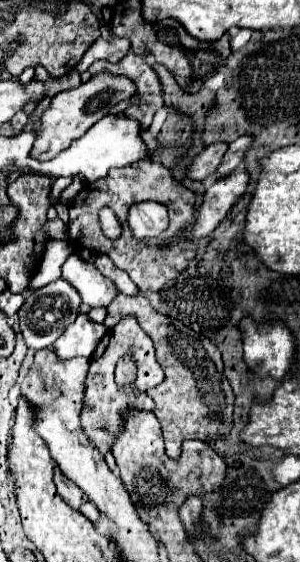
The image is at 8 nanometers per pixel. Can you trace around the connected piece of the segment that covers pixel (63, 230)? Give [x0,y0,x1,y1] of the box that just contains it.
[44,218,68,239]

